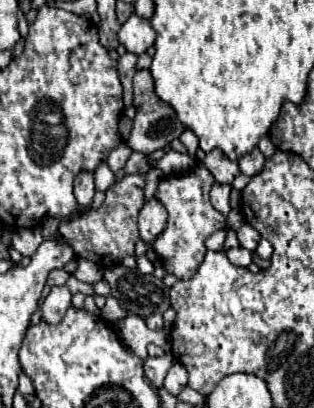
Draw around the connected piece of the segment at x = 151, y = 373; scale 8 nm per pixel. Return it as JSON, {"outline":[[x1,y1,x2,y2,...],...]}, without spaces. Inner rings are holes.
{"outline":[[164,354,160,358,146,358,144,360,144,374,154,388,162,388,168,368,172,366,172,354]]}

